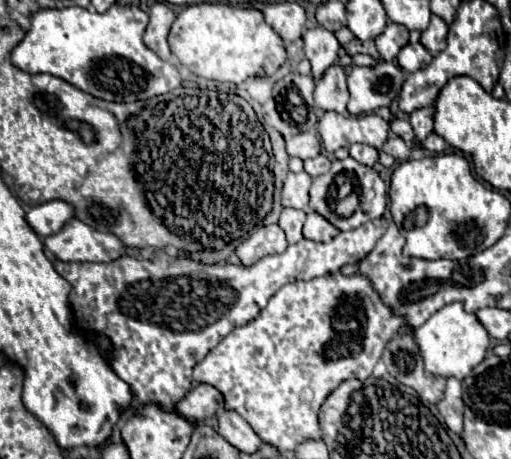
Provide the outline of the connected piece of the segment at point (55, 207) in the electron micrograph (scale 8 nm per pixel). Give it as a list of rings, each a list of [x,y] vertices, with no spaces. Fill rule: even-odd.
[[[61,200],[37,204],[27,212],[27,222],[39,236],[51,236],[59,232],[71,218],[73,206]]]

